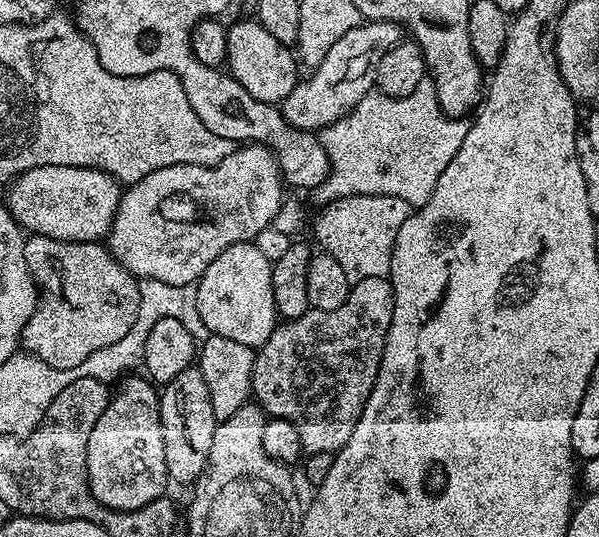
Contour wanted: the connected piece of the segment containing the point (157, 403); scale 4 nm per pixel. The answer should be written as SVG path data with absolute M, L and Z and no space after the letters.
M129 373L124 376L116 384L115 390L110 394L107 409L103 409L103 413L99 417L99 421L95 421L95 429L91 429L91 437L87 437L87 449L85 450L85 478L87 480L87 491L90 496L93 495L98 504L103 507L110 507L116 511L134 511L135 509L143 509L150 505L156 504L157 499L165 491L165 486L170 486L171 480L167 473L167 453L163 445L163 421L161 420L161 401L159 391L156 386L144 374Z

